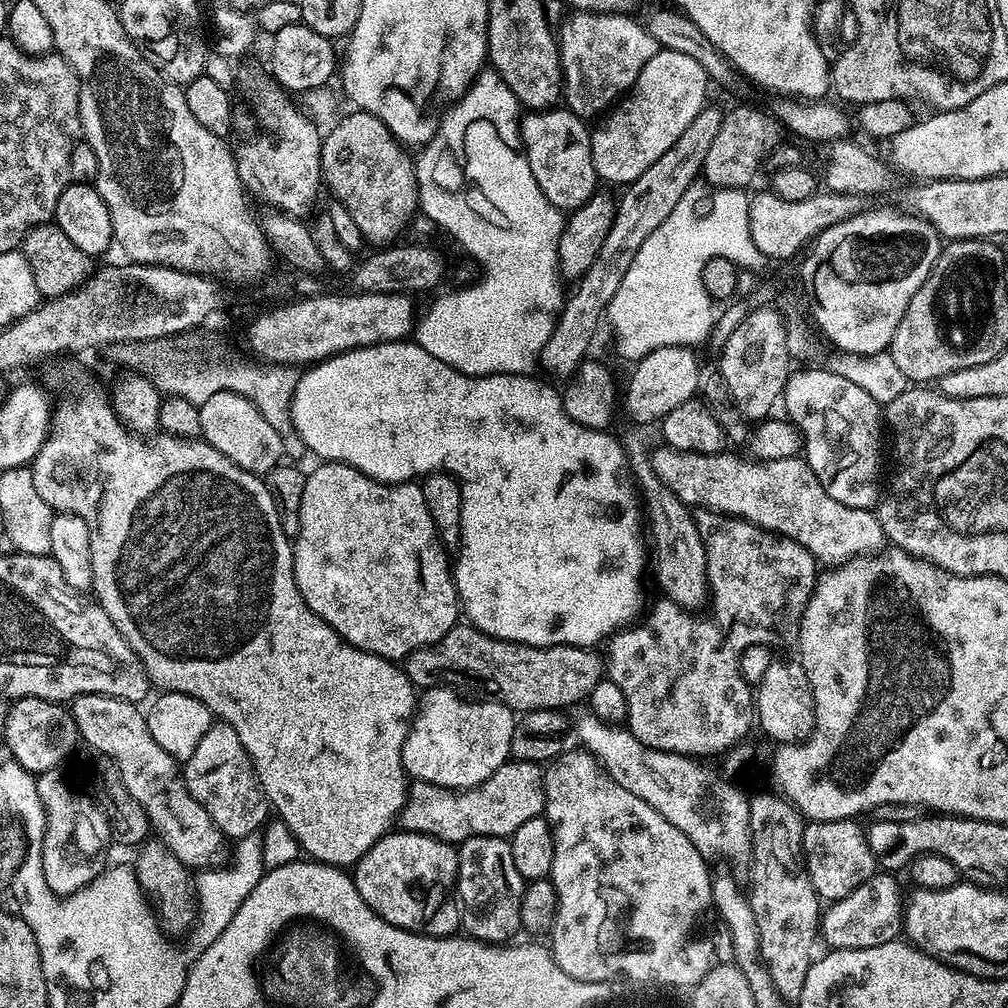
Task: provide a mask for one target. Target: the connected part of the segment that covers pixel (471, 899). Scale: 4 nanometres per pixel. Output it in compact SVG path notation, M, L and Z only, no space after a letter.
M472 836L459 843L457 856L456 891L463 931L481 943L507 943L521 929L521 900L526 883L514 867L510 842L505 837Z

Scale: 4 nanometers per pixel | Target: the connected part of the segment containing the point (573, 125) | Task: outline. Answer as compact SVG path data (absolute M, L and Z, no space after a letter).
M565 108L530 110L518 122L519 143L528 140L528 147L523 152L532 152L532 162L529 168L536 176L536 181L546 194L546 198L554 207L561 210L575 210L587 202L598 188L598 177L594 164L591 162L591 133L581 117L574 115Z

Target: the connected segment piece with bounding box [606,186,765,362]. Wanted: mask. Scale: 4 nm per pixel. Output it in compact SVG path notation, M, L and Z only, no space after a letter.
M693 186L678 198L678 206L666 214L662 226L658 226L627 261L622 286L618 294L608 303L607 319L612 319L612 328L616 331L616 348L630 362L637 362L660 347L678 347L680 345L697 346L712 332L714 322L710 316L712 299L702 286L702 266L715 256L727 256L733 261L747 254L758 262L765 259L762 250L748 239L748 201L747 191L739 188L716 188L711 186Z

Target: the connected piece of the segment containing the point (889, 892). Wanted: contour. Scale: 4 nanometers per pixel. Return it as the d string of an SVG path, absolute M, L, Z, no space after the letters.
M869 875L852 893L841 900L833 900L823 909L819 922L819 935L828 943L829 949L869 948L882 946L886 942L897 939L902 932L902 906L898 902L898 888L895 875Z

